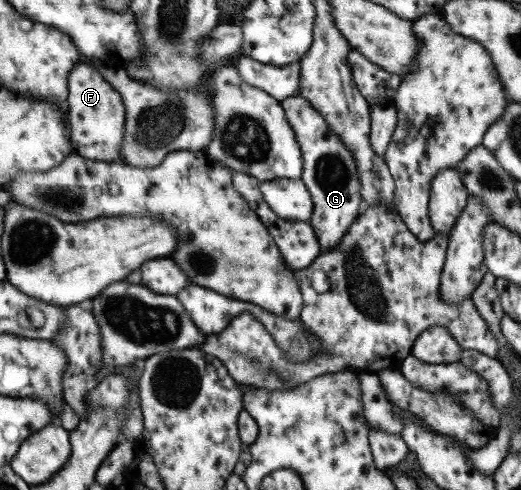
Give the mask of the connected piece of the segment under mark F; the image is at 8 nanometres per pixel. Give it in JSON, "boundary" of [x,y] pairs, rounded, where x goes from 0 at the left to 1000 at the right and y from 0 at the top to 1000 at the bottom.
{"boundary":[[[157,120],[131,147],[125,224],[136,259],[132,290],[138,312],[177,329],[238,335],[226,318],[240,237],[230,192],[188,143],[157,127]]]}

